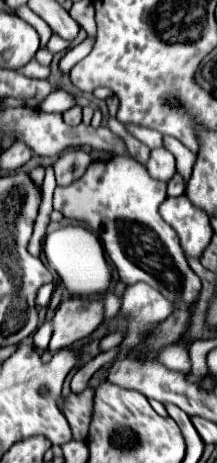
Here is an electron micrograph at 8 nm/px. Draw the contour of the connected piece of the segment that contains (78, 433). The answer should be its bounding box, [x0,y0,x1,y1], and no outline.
[62,387,94,441]

